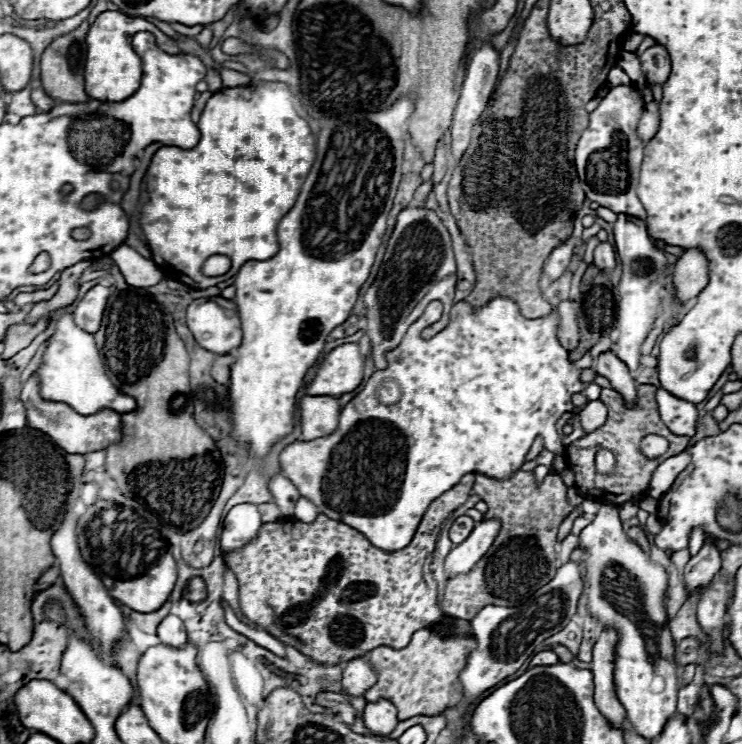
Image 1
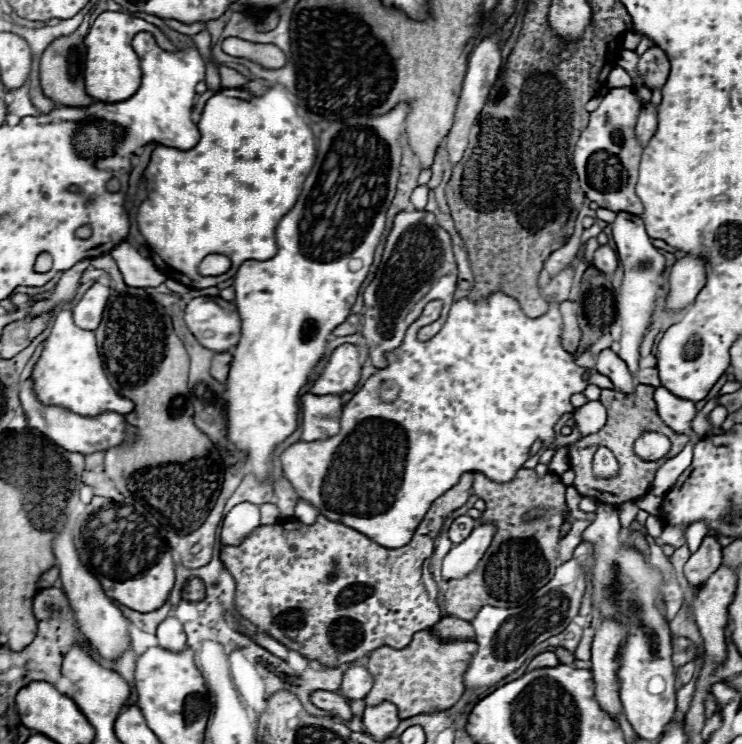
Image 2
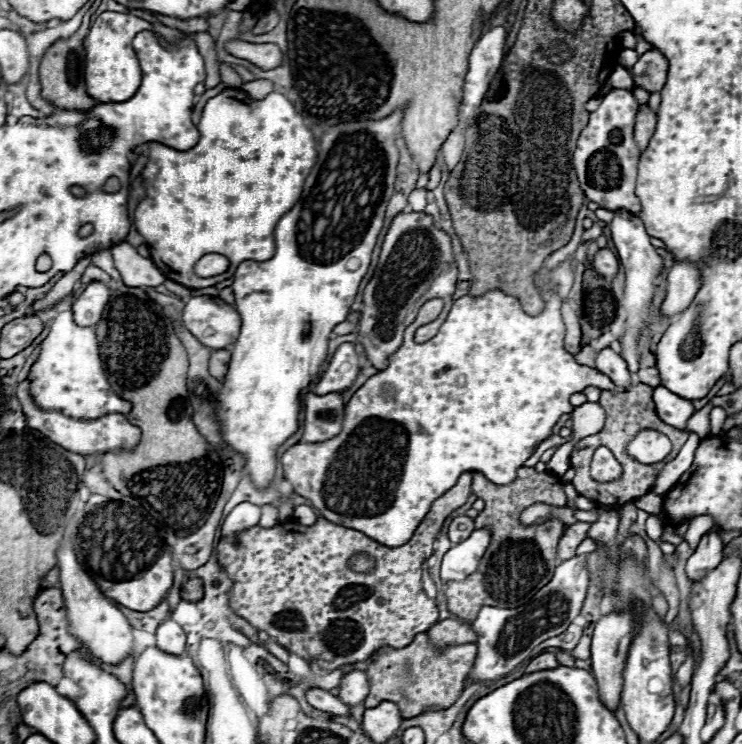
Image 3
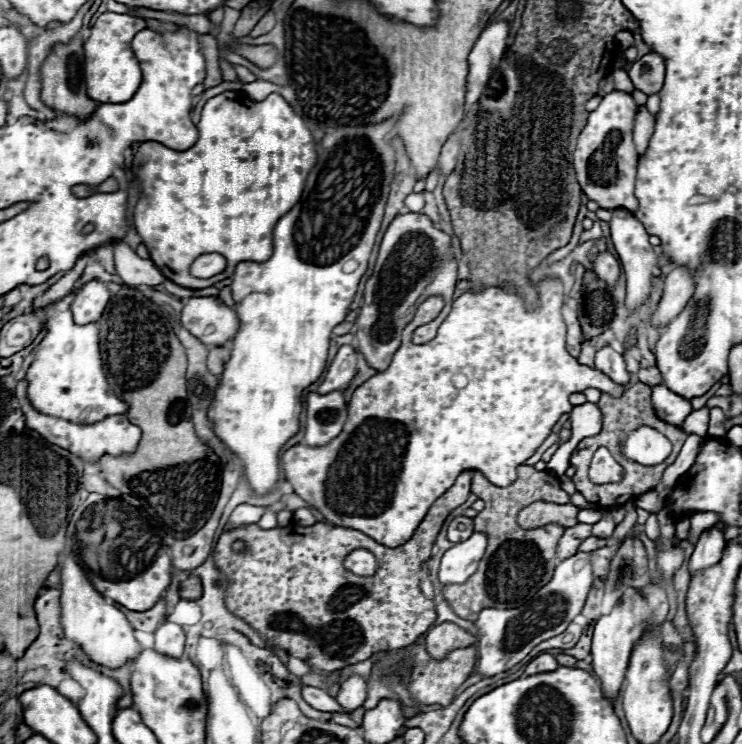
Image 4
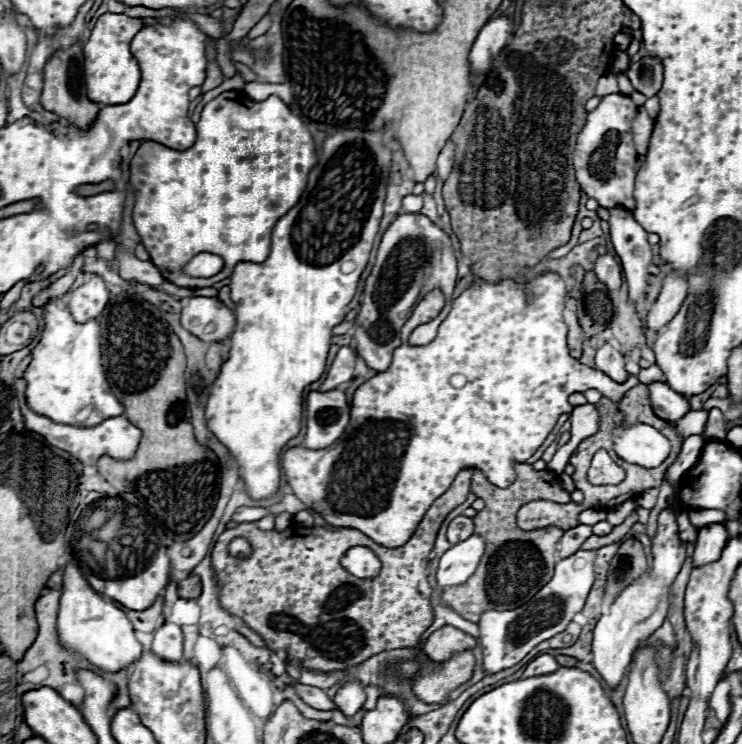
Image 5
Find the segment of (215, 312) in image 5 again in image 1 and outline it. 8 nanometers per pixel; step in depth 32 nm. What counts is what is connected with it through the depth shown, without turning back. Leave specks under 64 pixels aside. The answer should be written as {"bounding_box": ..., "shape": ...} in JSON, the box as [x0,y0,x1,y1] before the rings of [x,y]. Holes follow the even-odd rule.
{"bounding_box":[186,296,242,354],"shape":[[[220,296],[192,300],[186,308],[186,324],[196,342],[214,354],[228,354],[242,342],[236,304]]]}

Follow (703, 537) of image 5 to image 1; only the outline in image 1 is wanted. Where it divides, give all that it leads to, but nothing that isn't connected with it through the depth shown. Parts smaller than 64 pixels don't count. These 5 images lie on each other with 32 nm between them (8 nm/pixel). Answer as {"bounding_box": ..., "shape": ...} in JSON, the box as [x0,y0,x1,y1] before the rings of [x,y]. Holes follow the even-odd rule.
{"bounding_box":[684,538,720,592],"shape":[[[706,538],[700,552],[692,556],[684,568],[686,588],[690,592],[704,588],[714,578],[714,574],[718,574],[718,570],[720,570],[720,550],[714,540]]]}

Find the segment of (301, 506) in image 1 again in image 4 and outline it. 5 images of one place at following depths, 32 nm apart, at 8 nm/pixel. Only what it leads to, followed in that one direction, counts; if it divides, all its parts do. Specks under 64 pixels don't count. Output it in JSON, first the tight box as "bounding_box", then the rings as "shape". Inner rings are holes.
{"bounding_box":[294,508,316,526],"shape":[[[300,508],[294,512],[294,520],[300,524],[300,526],[312,526],[316,522],[314,518],[314,512],[310,508]]]}

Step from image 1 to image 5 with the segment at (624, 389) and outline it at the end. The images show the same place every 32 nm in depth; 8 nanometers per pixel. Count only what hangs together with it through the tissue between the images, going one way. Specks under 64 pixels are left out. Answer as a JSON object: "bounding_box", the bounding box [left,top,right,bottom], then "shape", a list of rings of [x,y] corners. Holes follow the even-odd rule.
{"bounding_box":[596,344,630,382],"shape":[[[604,344],[604,346],[598,348],[598,352],[596,352],[596,368],[602,370],[604,374],[608,374],[612,380],[626,382],[626,378],[630,374],[626,372],[624,366],[626,366],[626,358],[622,356],[622,352],[612,348],[610,344]]]}

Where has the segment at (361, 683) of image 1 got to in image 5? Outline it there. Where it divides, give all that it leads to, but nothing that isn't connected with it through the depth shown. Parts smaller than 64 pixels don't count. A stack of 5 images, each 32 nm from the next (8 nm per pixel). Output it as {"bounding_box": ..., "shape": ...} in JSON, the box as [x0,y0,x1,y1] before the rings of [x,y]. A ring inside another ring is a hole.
{"bounding_box":[334,680,366,718],"shape":[[[356,680],[344,684],[336,696],[334,696],[334,704],[336,708],[346,716],[346,718],[352,718],[364,704],[366,696],[364,696],[364,686],[358,684]]]}

